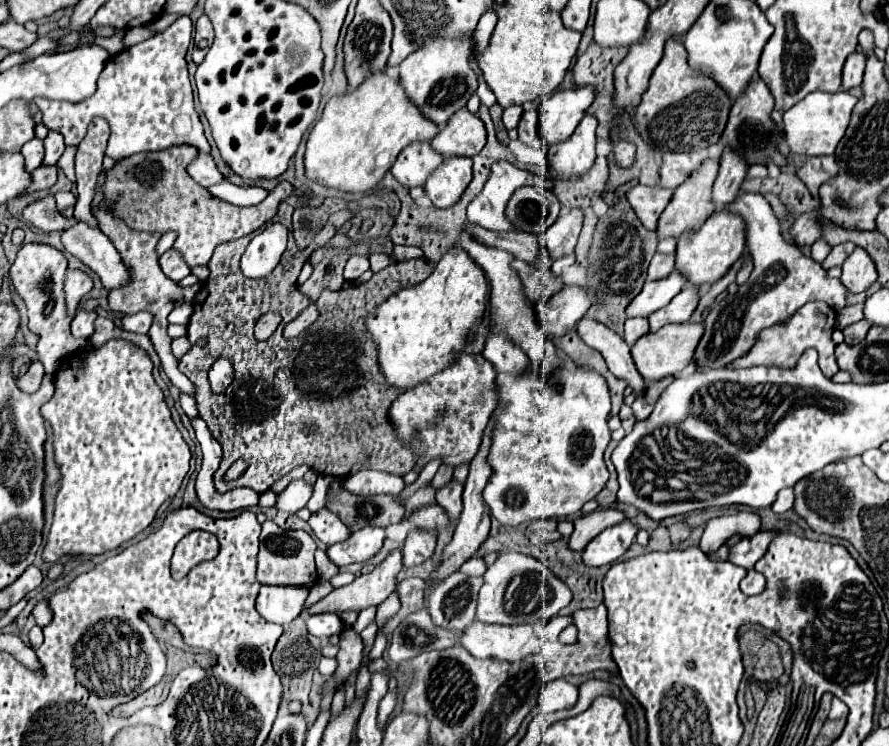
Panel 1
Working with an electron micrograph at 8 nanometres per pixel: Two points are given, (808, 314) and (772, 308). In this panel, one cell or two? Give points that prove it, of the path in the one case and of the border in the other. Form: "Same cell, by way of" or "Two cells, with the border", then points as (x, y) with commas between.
Two cells, with the border (760, 333), (763, 329), (789, 320), (793, 313), (797, 312), (797, 309), (808, 304), (809, 301), (822, 301), (835, 309)

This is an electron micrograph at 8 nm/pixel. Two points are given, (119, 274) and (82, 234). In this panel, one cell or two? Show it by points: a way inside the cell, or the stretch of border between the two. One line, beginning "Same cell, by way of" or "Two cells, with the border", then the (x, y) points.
Same cell, by way of (109, 256)

